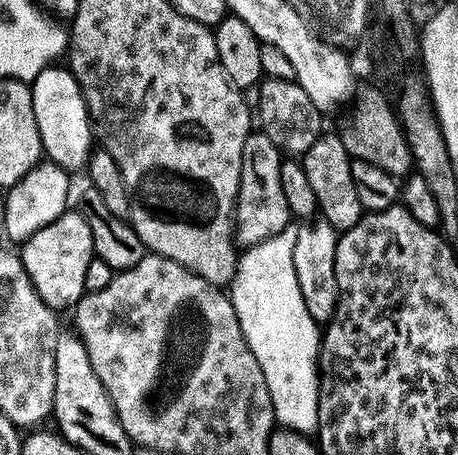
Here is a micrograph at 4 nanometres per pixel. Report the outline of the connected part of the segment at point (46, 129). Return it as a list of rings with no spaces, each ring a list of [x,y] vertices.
[[[59,66],[43,68],[41,74],[37,74],[37,78],[30,81],[33,118],[37,118],[37,130],[41,134],[46,159],[71,174],[74,173],[74,168],[83,170],[87,167],[87,159],[93,151],[93,129],[87,116],[83,89],[75,80],[74,74],[66,67],[55,67]]]

